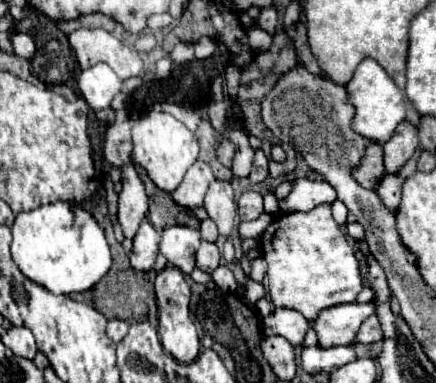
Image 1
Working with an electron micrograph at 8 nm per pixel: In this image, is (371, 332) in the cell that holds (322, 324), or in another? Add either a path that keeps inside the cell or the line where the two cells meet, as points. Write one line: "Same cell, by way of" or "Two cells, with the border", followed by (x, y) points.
Two cells, with the border (356, 341), (357, 332), (359, 332), (361, 324), (363, 324), (363, 322), (369, 316), (371, 316), (371, 314), (374, 313)

